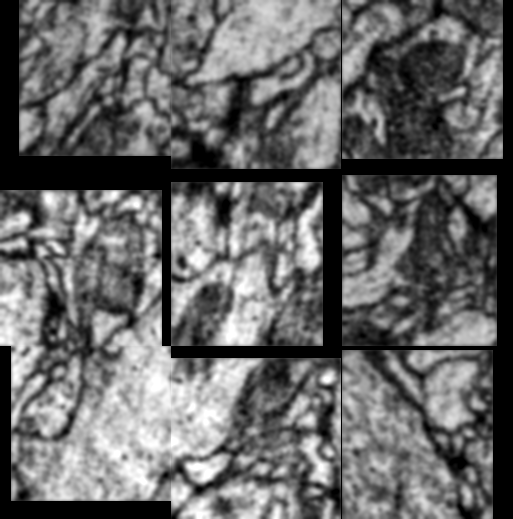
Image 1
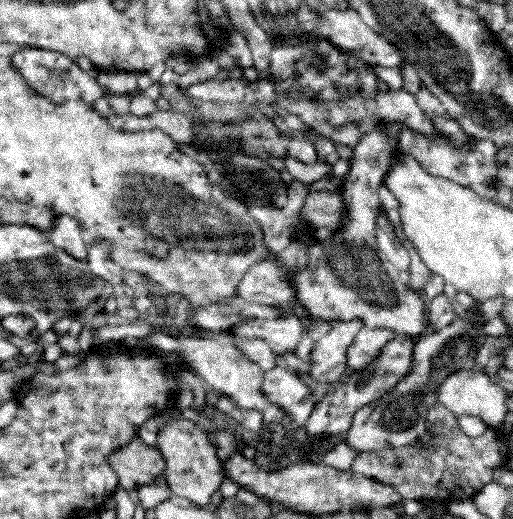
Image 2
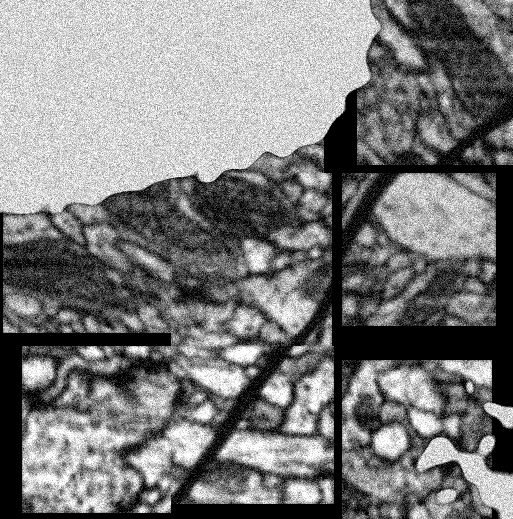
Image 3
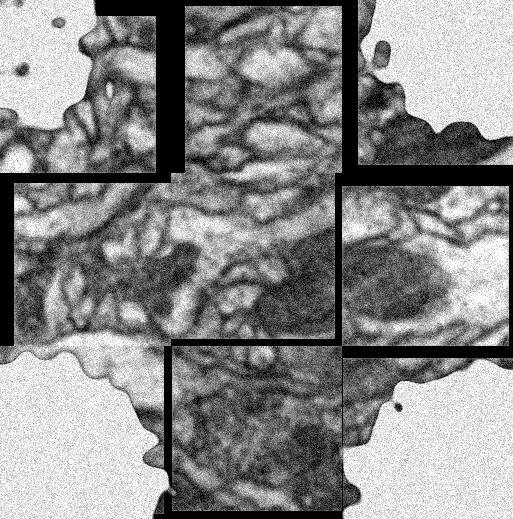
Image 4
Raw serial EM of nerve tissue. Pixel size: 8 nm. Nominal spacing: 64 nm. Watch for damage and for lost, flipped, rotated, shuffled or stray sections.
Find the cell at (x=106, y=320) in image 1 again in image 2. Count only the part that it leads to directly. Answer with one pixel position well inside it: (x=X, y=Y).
(x=180, y=128)

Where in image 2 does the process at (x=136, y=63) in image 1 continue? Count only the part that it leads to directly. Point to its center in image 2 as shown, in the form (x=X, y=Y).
(x=398, y=107)

